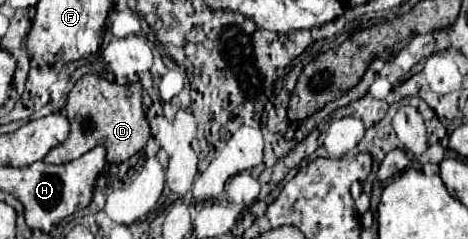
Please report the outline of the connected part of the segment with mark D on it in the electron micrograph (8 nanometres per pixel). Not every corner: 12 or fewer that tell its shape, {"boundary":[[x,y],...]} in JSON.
{"boundary":[[83,75],[67,95],[71,133],[43,159],[103,145],[123,163],[149,139],[139,85]]}

